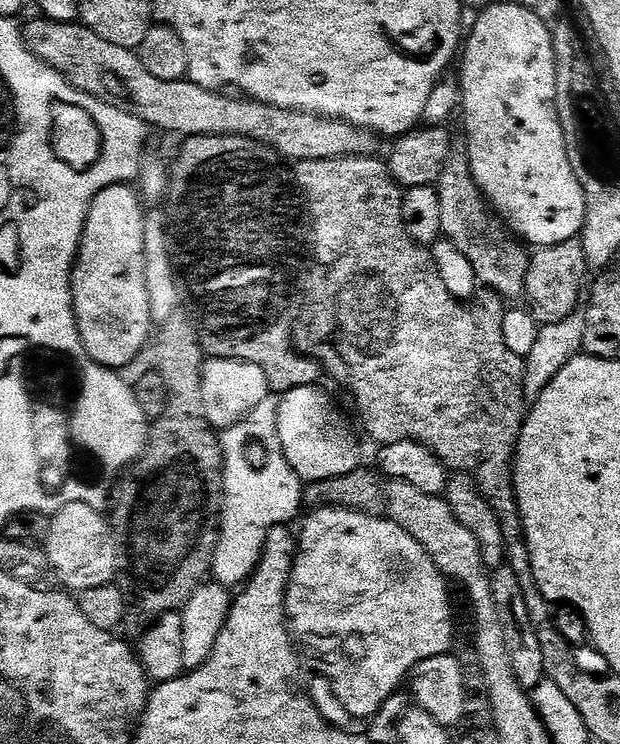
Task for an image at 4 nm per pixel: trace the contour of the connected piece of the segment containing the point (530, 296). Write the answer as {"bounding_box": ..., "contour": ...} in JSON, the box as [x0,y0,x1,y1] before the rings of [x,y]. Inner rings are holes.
{"bounding_box":[523,239,590,326],"contour":[[[579,239],[558,242],[554,246],[545,248],[536,248],[531,253],[526,270],[523,299],[528,300],[527,311],[531,312],[537,324],[541,326],[562,322],[562,318],[577,311],[579,304],[576,303],[579,300],[581,303],[582,297],[585,295],[588,275],[590,276],[590,269]]]}

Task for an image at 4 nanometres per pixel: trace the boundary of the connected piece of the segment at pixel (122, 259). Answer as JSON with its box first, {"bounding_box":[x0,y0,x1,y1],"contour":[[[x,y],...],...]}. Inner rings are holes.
{"bounding_box":[72,184,154,370],"contour":[[[115,184],[106,190],[102,190],[102,194],[98,194],[98,198],[94,198],[94,202],[90,206],[88,217],[84,223],[84,233],[80,239],[80,251],[76,253],[76,263],[72,265],[72,308],[76,312],[76,325],[80,331],[82,346],[86,350],[86,354],[90,354],[90,358],[94,362],[101,364],[104,368],[124,370],[127,364],[134,363],[136,355],[138,355],[147,344],[149,347],[150,337],[154,332],[154,321],[150,314],[150,298],[146,295],[146,266],[144,265],[145,215],[145,205],[142,203],[135,187],[126,184]]]}

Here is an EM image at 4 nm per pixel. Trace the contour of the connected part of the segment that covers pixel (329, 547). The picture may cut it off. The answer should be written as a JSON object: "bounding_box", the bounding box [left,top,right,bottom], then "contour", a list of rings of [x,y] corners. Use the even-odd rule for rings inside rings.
{"bounding_box":[284,508,453,721],"contour":[[[317,508],[311,513],[312,517],[304,524],[304,529],[298,532],[298,547],[296,561],[292,563],[292,573],[288,589],[284,591],[284,615],[287,619],[292,639],[298,645],[303,659],[313,664],[326,679],[332,683],[332,692],[336,700],[358,719],[367,721],[380,711],[390,697],[398,691],[400,684],[405,683],[406,677],[418,662],[435,656],[447,656],[453,651],[452,644],[452,604],[448,601],[448,588],[445,577],[434,566],[430,554],[402,526],[384,516],[367,516],[361,512],[352,512],[349,508]]]}

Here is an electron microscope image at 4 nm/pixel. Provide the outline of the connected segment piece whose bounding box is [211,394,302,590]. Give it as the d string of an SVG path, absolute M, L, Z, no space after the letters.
M270 394L254 406L251 416L222 432L224 502L220 541L211 575L215 583L223 584L229 590L239 589L251 580L269 530L279 524L291 525L292 519L302 509L300 475L286 462L286 454L278 438L279 405L280 396Z

